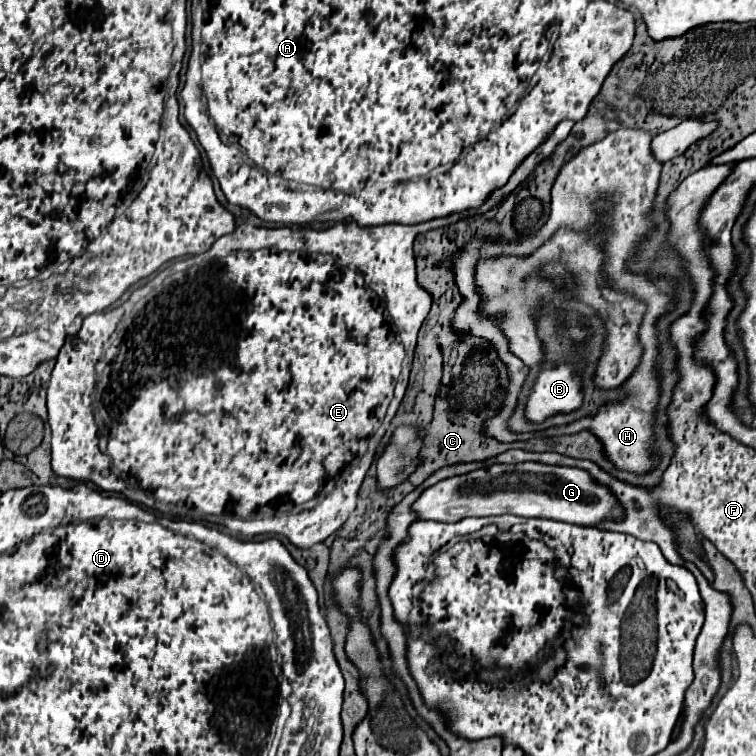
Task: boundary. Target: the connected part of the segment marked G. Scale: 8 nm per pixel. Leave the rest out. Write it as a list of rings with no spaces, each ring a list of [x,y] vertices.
[[[518,463],[492,465],[468,475],[444,479],[420,495],[420,499],[414,503],[414,511],[420,515],[420,519],[444,523],[456,523],[466,517],[512,513],[520,517],[544,517],[572,525],[598,525],[606,515],[616,511],[616,497],[608,491],[608,487],[592,481],[592,477],[582,469]]]

